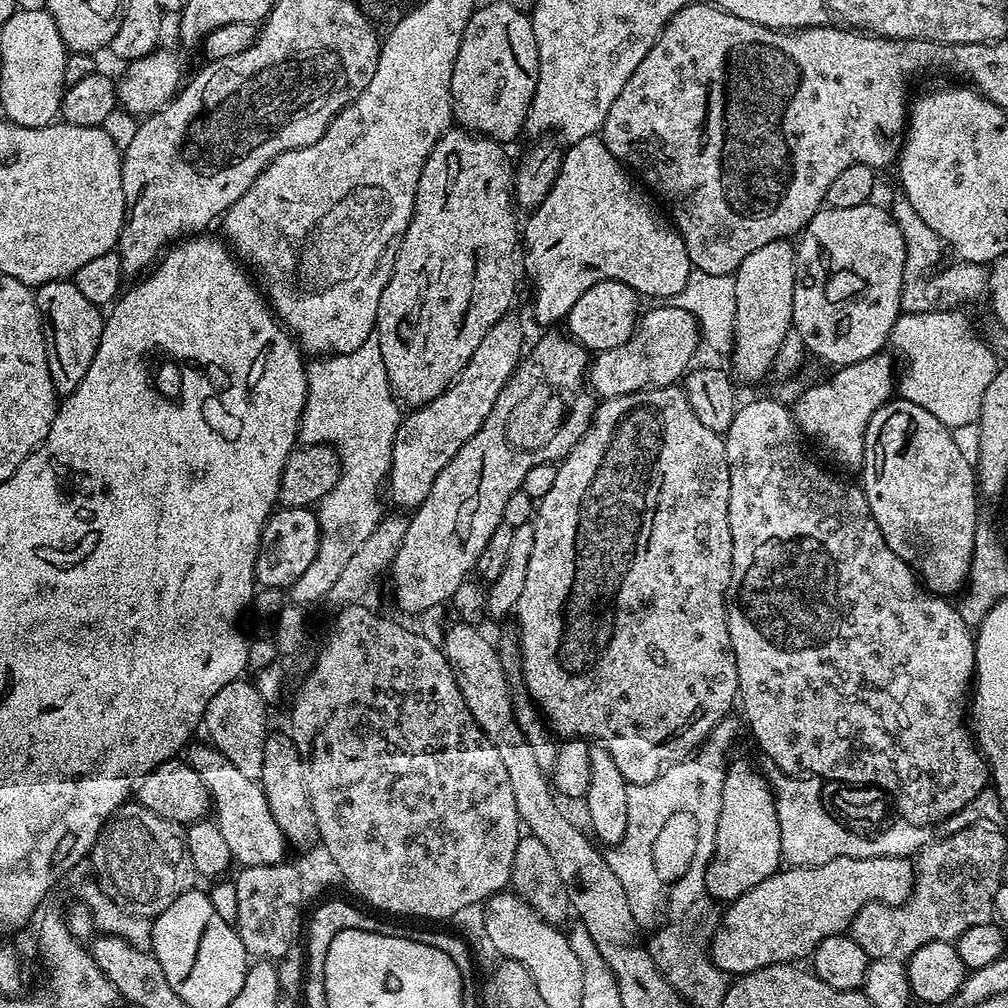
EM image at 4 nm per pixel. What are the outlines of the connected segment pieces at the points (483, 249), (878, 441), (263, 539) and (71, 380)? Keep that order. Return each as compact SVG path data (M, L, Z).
M459 126L445 131L444 135L430 150L430 154L424 159L422 174L418 178L418 190L416 201L412 211L412 221L406 230L404 240L394 262L394 270L382 290L382 298L378 298L378 314L376 315L376 326L374 339L380 344L382 350L382 362L386 366L388 381L397 401L408 406L419 406L438 398L458 378L458 374L474 358L474 350L478 350L482 338L490 330L490 326L497 324L499 320L509 315L512 299L516 296L516 252L518 256L518 220L512 213L514 209L514 193L512 181L514 179L513 161L508 161L508 152L503 143L492 140L488 136L482 136L478 132L469 132Z
M893 398L877 410L866 426L862 465L866 502L874 522L878 522L878 530L882 530L882 538L886 538L886 546L912 567L928 591L945 598L955 597L967 585L978 519L977 469L971 459L964 457L959 442L952 436L953 429L938 422L930 410L922 410L922 406L903 398Z
M277 507L264 523L256 555L256 582L261 589L288 590L306 574L310 562L318 554L320 522L312 508Z
M71 279L41 284L35 289L35 294L40 318L44 321L50 378L57 397L63 398L72 393L82 382L86 370L90 370L90 362L94 362L94 354L102 338L106 316L101 305L87 300Z

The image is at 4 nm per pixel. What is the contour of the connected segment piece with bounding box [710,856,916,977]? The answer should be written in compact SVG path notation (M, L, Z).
M834 856L830 860L804 867L808 868L781 867L779 872L758 882L758 886L746 890L746 894L731 901L725 907L728 909L723 909L710 943L712 963L717 964L726 974L737 977L771 964L807 961L826 938L847 933L862 906L906 902L916 881L916 869L907 856L871 856L857 860L849 856Z

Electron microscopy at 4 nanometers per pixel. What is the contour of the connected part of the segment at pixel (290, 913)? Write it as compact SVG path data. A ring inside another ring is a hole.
M285 862L274 866L241 867L239 871L234 876L238 890L238 914L234 921L236 933L242 938L242 946L249 957L279 961L279 956L284 956L291 950L296 935L299 932L301 935L302 932L306 899L302 894L297 865Z

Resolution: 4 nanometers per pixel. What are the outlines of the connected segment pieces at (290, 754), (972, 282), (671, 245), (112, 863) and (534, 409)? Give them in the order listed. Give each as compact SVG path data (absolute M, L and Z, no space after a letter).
M272 730L266 736L259 781L270 802L270 814L274 814L274 822L278 822L278 830L282 830L289 845L293 849L300 848L299 850L319 845L320 831L316 825L314 810L308 801L306 778L302 778L302 758L298 754L298 746L287 731Z
M897 198L890 204L892 219L902 230L902 238L906 242L906 262L904 263L904 286L900 307L904 312L946 312L959 309L960 304L968 304L971 300L982 297L989 291L988 277L989 269L983 264L965 264L955 262L949 268L944 268L941 272L936 272L933 276L928 276L932 272L932 267L940 260L940 248L942 241L940 237L918 218L914 206L903 198Z
M599 135L587 136L578 142L567 145L566 151L560 158L560 169L554 178L554 186L550 186L550 194L546 194L546 198L537 208L531 209L529 216L532 217L525 224L523 221L522 224L522 252L523 255L524 252L528 255L528 272L532 275L533 288L532 312L536 315L538 323L548 324L544 326L557 325L554 323L558 320L563 321L567 317L568 311L574 306L574 302L578 302L578 298L582 298L582 294L586 294L586 290L590 290L590 286L594 286L603 280L617 280L618 282L622 282L626 286L630 286L637 294L644 298L647 298L647 296L664 296L660 298L670 298L674 294L678 294L678 290L682 290L682 286L686 286L690 274L694 271L690 258L686 254L686 242L682 242L676 225L672 223L671 219L663 211L660 213L656 209L655 203L657 204L657 201L641 187L637 177L625 165L620 163L618 157L610 154L610 150Z
M125 802L112 817L104 823L104 830L98 834L90 853L90 865L96 871L95 883L103 887L116 905L126 910L131 916L155 918L182 894L197 887L198 877L194 858L186 846L185 825L175 824L166 818L158 818L150 810L135 802Z
M548 330L536 345L527 349L516 373L508 379L506 386L494 398L494 410L486 414L486 422L446 462L442 474L434 478L430 494L411 513L406 526L406 538L398 546L398 554L392 560L392 592L396 595L396 604L404 612L419 614L447 605L453 599L458 586L473 575L478 558L490 542L490 534L504 523L506 498L521 491L524 479L534 466L551 464L564 459L564 456L588 433L592 427L592 416L596 413L597 397L586 383L590 353L571 336L563 331Z

